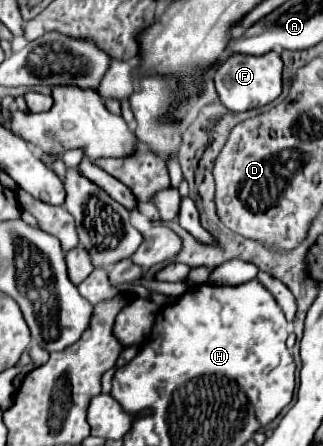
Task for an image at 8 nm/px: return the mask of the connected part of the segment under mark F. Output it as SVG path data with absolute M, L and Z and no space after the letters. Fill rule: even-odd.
M277 52L263 56L229 56L215 72L215 88L225 108L233 112L245 112L271 104L283 92L283 60Z

